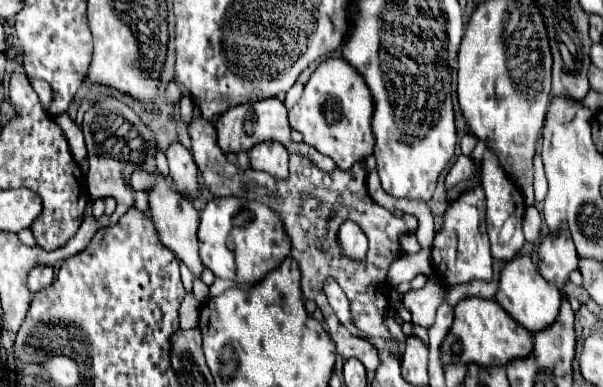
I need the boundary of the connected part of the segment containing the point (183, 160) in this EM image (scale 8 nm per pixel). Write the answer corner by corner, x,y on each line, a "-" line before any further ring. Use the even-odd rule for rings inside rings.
172,141
166,149
166,157
168,157
168,165
170,165
170,177
174,181
176,191
180,191
182,195
186,195
188,199
198,197
198,167
192,159
192,153
180,143
180,141

